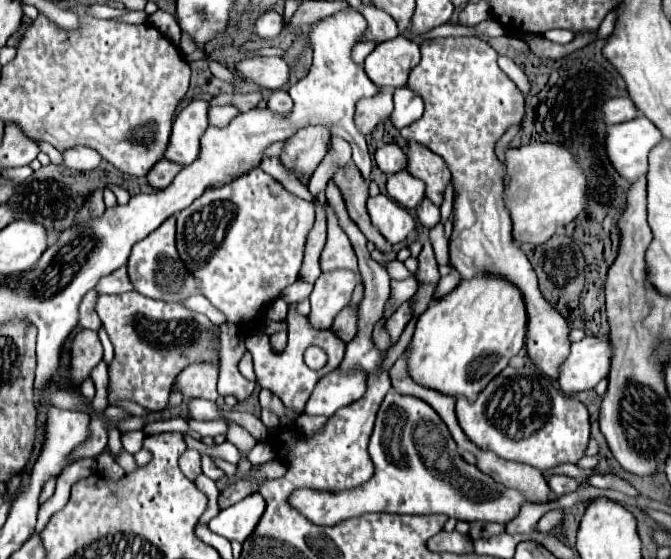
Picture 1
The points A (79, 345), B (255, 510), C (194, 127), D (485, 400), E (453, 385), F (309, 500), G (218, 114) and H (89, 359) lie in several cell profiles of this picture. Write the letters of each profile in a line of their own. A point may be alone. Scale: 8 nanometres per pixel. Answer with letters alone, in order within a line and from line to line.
A H
B
C
D
E
F
G

